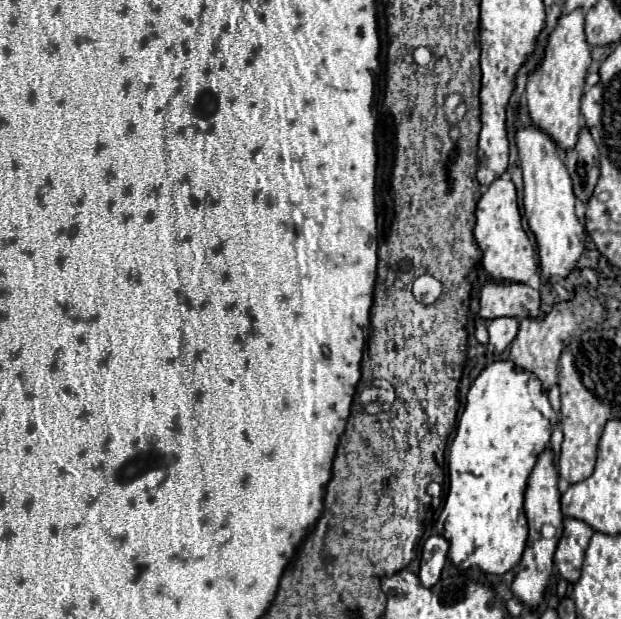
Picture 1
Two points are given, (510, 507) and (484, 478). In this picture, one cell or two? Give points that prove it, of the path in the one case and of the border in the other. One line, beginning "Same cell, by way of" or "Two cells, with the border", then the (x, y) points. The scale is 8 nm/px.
Same cell, by way of (512, 492)

